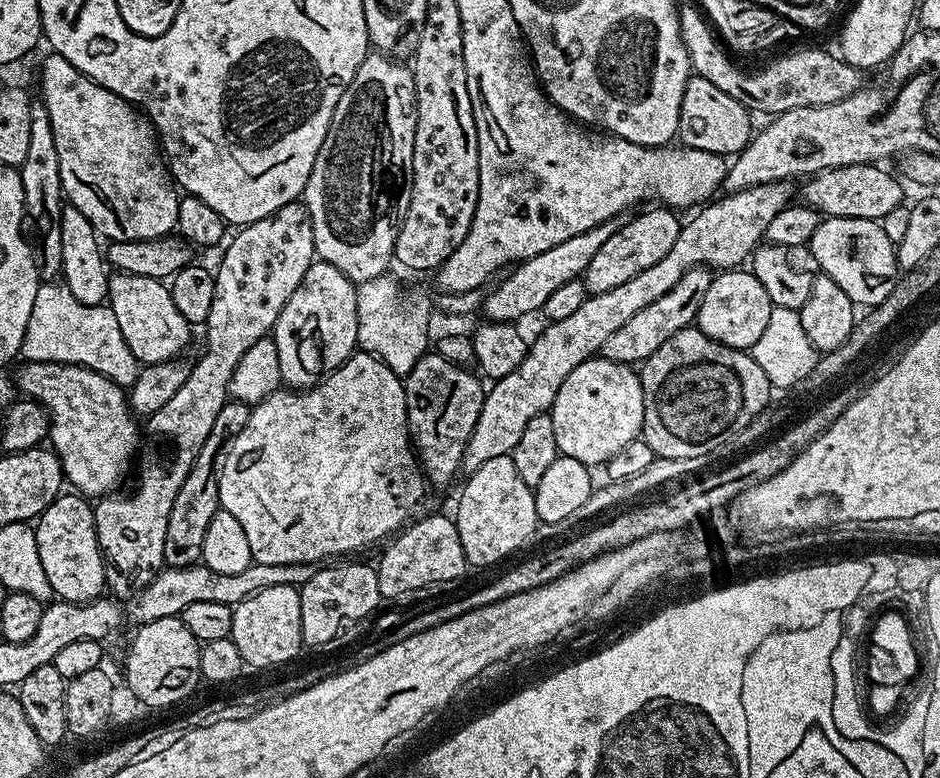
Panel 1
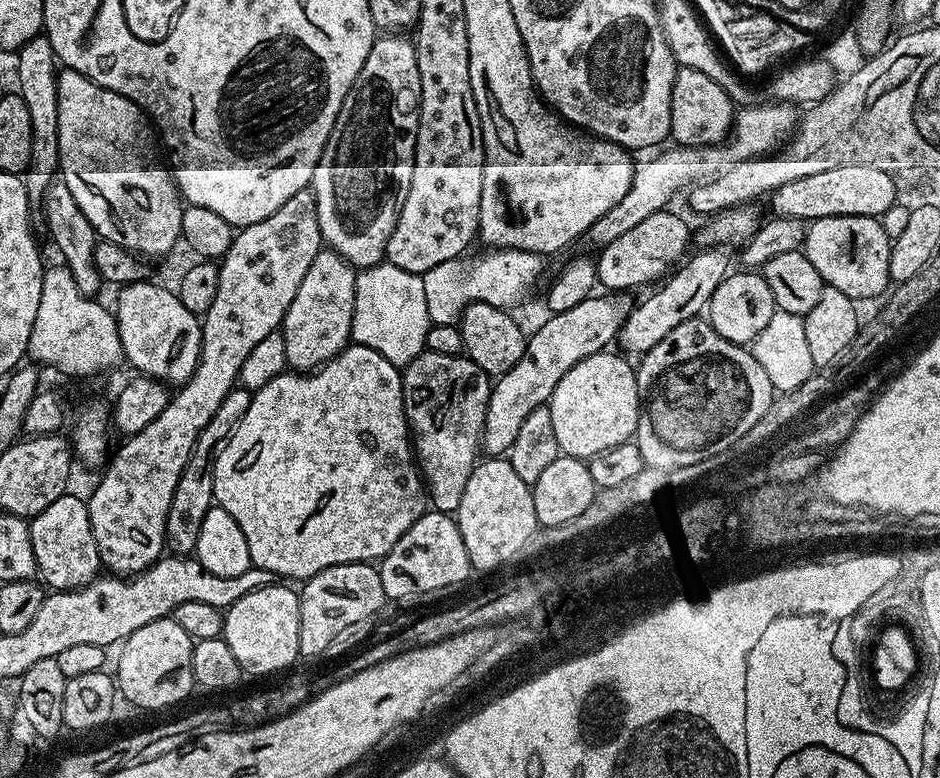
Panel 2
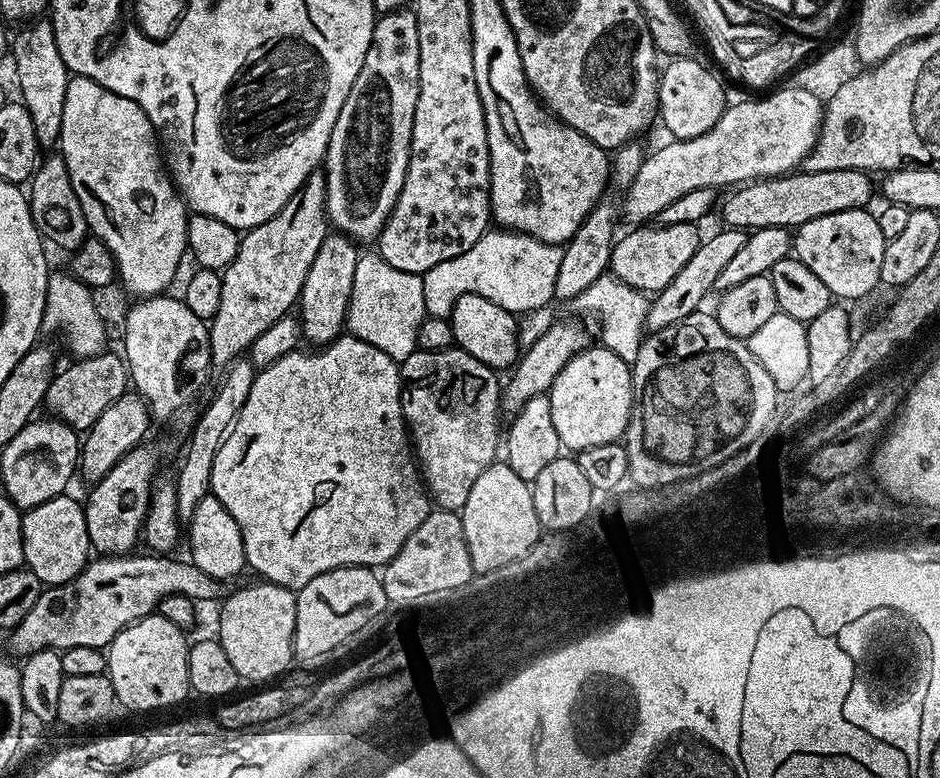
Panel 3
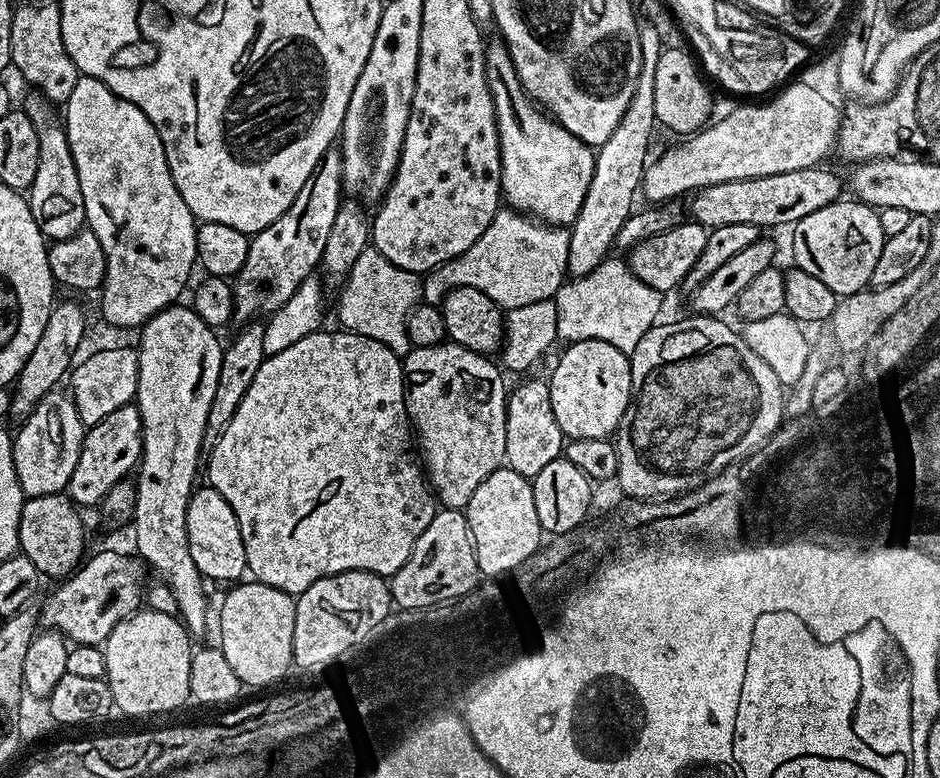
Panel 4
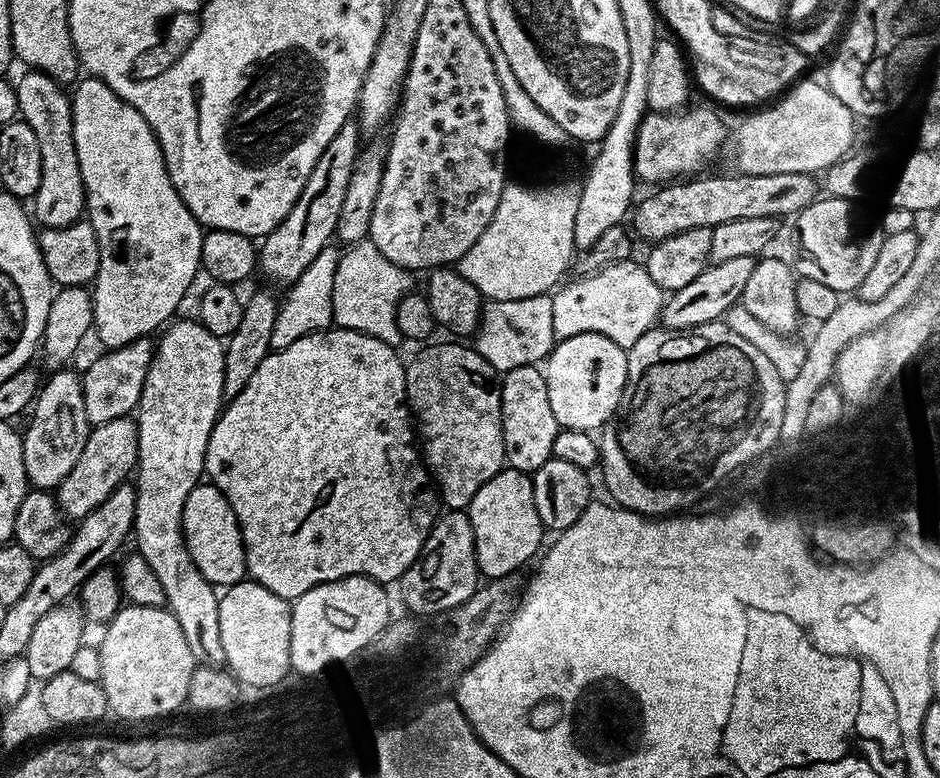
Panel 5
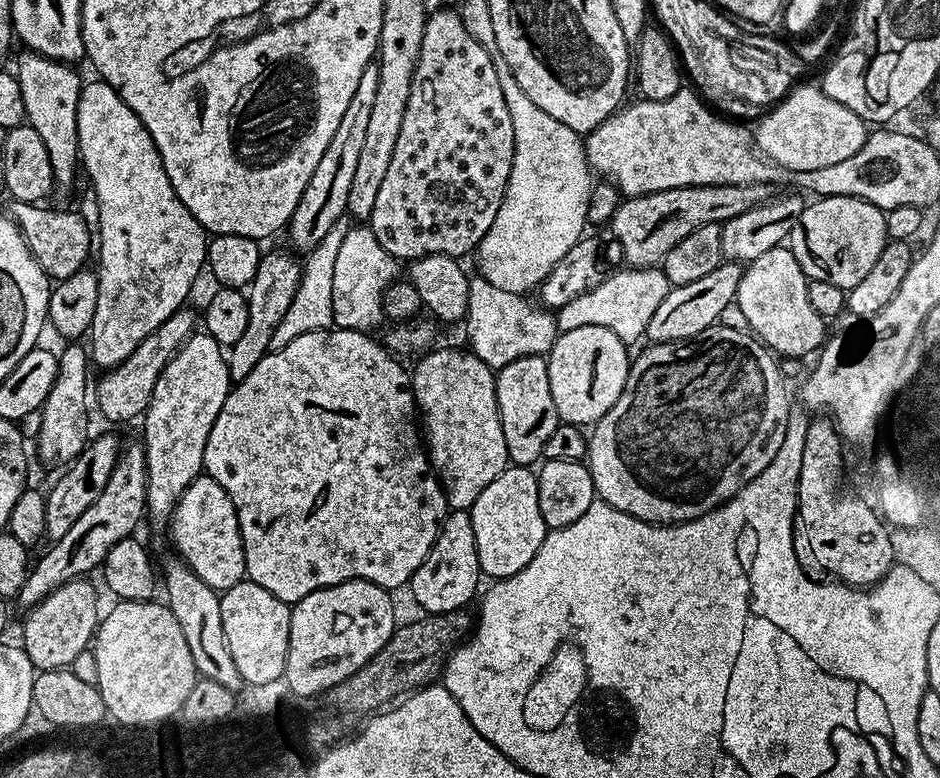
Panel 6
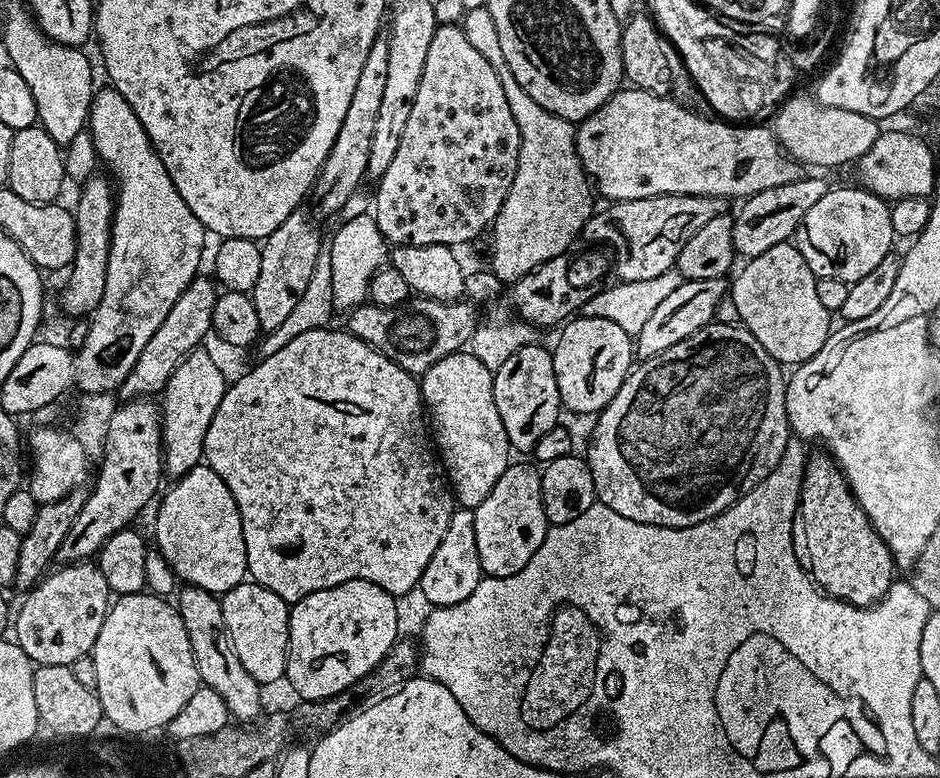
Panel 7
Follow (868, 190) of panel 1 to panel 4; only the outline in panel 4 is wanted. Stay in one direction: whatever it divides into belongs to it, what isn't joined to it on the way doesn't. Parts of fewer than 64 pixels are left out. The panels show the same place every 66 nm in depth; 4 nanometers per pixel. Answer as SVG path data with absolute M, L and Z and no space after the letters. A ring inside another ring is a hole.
M826 167L786 170L786 174L766 174L758 178L706 186L691 197L691 219L709 230L741 222L761 230L772 228L775 224L794 225L806 218L806 214L814 214L814 210L822 210L822 206L830 206L841 199L840 180Z

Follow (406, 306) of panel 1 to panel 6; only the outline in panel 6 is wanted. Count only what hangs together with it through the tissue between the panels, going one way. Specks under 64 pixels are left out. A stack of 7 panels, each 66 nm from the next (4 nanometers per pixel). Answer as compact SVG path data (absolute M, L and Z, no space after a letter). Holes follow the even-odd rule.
M358 224L348 231L341 249L338 250L337 261L334 265L333 305L331 306L333 325L356 331L373 331L372 328L385 319L381 298L385 289L399 277L398 268L400 268L399 261L383 249L382 244L374 238L371 227Z

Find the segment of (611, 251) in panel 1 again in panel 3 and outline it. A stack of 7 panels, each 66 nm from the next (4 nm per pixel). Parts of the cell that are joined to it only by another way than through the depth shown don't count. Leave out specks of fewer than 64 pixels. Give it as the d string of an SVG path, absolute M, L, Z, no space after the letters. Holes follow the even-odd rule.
M662 224L659 226L636 226L619 237L612 245L611 275L628 287L640 293L655 294L661 292L694 258L694 250L698 250L702 233L696 224Z

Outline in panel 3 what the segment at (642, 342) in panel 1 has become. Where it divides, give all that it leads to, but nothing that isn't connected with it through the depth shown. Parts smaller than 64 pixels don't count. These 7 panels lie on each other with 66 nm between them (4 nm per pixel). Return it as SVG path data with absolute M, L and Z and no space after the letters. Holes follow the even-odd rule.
M724 226L721 229L721 232L714 233L709 240L708 237L701 239L698 250L694 250L694 258L690 258L690 262L686 262L686 266L678 270L674 282L651 297L644 324L648 332L657 332L666 326L674 326L674 322L682 322L682 318L703 305L700 303L707 298L708 291L713 291L718 274L722 274L723 268L734 259L734 254L738 254L745 237L745 233L739 228Z

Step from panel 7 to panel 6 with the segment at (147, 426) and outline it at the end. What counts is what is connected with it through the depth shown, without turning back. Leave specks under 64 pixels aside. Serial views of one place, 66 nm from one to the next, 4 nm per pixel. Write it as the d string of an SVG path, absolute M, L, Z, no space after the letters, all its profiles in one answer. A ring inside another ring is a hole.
M136 442L123 449L116 463L110 482L106 482L106 490L98 494L94 506L82 513L82 518L70 526L70 531L64 537L49 543L48 549L40 556L40 561L33 563L28 570L28 577L22 586L18 600L25 604L25 609L31 610L45 600L58 586L71 580L87 577L103 565L106 554L110 554L110 546L122 542L137 530L140 519L146 516L146 490L148 489L148 471L144 457L143 443Z

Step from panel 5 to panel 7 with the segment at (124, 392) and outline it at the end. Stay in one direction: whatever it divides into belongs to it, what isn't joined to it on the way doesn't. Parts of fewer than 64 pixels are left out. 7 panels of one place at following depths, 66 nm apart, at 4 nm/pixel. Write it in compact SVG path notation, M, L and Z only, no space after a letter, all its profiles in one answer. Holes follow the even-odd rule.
M204 274L197 275L195 280L190 282L190 286L174 302L170 314L162 318L162 326L154 330L154 338L146 342L145 349L139 355L123 383L118 389L118 396L121 401L150 398L159 395L174 372L177 366L184 360L185 356L201 347L205 343L204 335L212 332L212 315L214 314L214 302L218 295L218 288L211 279L208 280Z

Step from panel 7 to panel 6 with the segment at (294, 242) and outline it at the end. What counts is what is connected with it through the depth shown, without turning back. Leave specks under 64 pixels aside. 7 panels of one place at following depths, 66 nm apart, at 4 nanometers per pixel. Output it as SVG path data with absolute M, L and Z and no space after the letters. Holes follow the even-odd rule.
M265 251L260 257L258 274L254 274L252 283L246 289L248 298L248 317L246 318L246 331L242 338L234 342L226 352L228 361L228 373L233 382L239 382L262 362L262 358L270 351L270 338L274 338L274 329L278 322L282 322L286 310L290 310L290 302L294 302L294 294L300 285L300 273L302 264L299 259L295 260L288 252Z

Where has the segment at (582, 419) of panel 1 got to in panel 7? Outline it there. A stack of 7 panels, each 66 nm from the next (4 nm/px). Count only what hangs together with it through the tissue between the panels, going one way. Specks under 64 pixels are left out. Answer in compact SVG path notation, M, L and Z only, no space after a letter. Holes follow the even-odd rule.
M573 318L567 321L566 326L561 327L559 332L560 345L554 348L552 358L561 405L572 412L603 412L605 406L614 398L614 394L618 394L622 382L634 367L633 337L625 335L618 324L608 318Z

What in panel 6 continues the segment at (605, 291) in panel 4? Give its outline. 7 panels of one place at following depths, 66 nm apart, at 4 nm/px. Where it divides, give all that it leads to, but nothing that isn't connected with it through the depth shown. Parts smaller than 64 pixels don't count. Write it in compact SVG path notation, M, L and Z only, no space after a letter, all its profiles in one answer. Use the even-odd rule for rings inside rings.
M657 267L619 269L604 279L598 286L588 289L578 298L571 299L566 306L560 308L555 315L557 329L560 332L565 332L566 330L576 330L580 326L585 328L605 326L606 329L614 331L614 334L618 335L618 338L624 343L634 344L634 341L647 333L650 320L671 289L672 285L665 277L663 269Z

